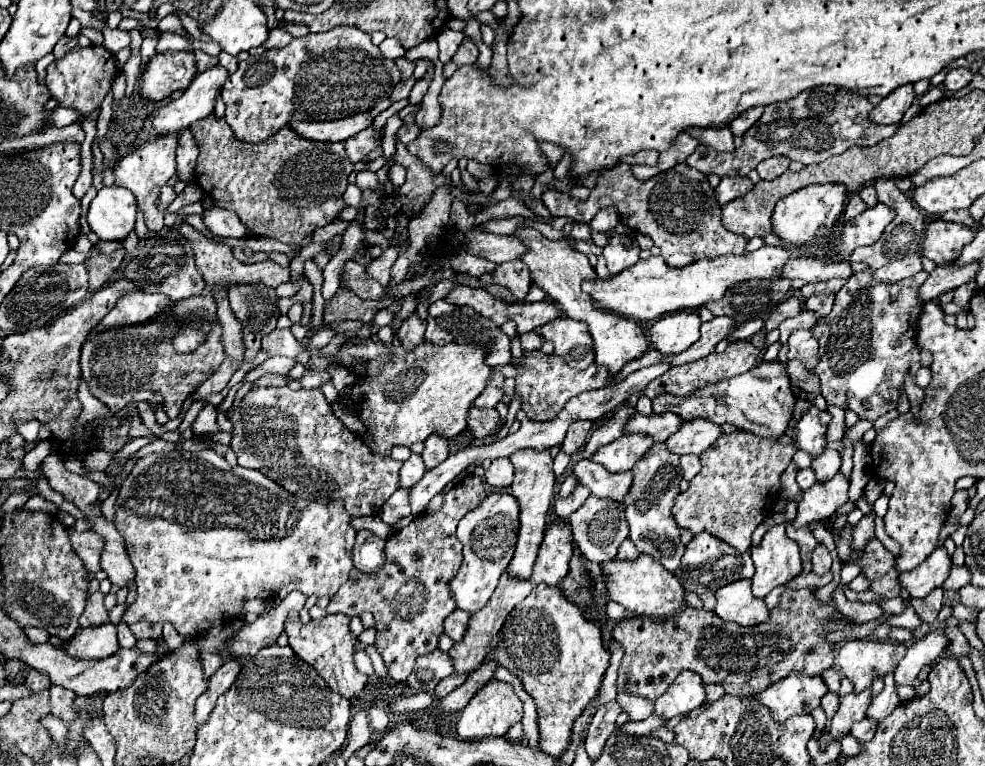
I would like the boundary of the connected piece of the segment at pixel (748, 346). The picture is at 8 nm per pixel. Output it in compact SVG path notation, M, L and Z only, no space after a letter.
M739 340L739 342L729 342L727 350L723 354L717 354L717 352L711 352L707 358L701 358L697 362L691 362L691 364L685 364L685 366L673 366L669 368L669 372L665 372L663 376L659 376L657 380L649 382L647 388L645 388L645 394L649 398L655 398L659 394L673 394L673 396L687 396L691 394L693 390L697 388L703 388L707 384L715 384L719 380L725 380L725 378L733 378L737 374L743 374L747 370L753 368L755 360L759 356L759 350L749 342L749 340Z

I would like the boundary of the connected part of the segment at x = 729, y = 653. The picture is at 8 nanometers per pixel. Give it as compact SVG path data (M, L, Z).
M813 588L785 590L781 594L779 604L769 610L769 620L757 626L737 626L731 622L723 622L715 612L697 610L697 608L683 608L681 612L677 612L677 616L671 616L669 620L663 622L649 620L647 616L625 618L613 626L613 640L623 650L617 690L655 700L671 686L671 682L677 678L681 670L689 670L697 672L701 680L705 680L705 684L721 684L725 692L731 696L755 696L757 692L763 692L769 684L785 678L789 672L803 672L807 676L817 676L833 664L833 646L825 644L821 636L831 628L847 624L843 624L841 620L827 624L827 618L839 614L835 602L821 606L813 594L815 594Z

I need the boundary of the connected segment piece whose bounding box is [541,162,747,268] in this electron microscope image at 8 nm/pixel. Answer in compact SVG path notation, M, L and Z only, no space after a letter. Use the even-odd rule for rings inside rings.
M619 162L617 166L605 170L587 200L575 200L569 194L547 190L541 194L543 204L553 216L567 216L577 222L591 222L591 218L603 206L615 206L619 210L621 222L637 232L649 236L655 246L661 248L661 256L673 268L695 262L703 256L723 256L723 254L743 254L747 238L725 230L719 224L719 204L715 200L715 190L709 186L707 176L697 172L687 164L677 164L669 172L661 172L647 182L633 176L631 166Z

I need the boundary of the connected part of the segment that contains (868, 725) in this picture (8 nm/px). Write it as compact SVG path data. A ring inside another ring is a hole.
M865 718L865 720L857 722L857 724L853 724L853 730L849 734L855 736L861 744L865 744L865 742L869 742L875 736L875 730L877 730L877 722Z

